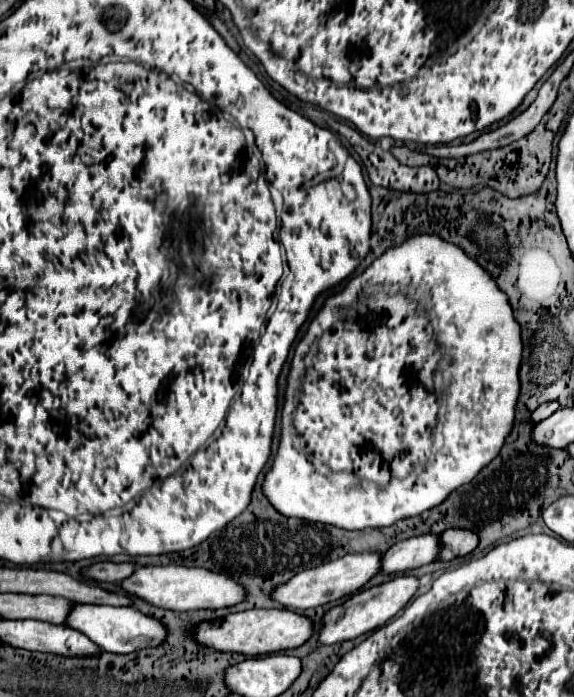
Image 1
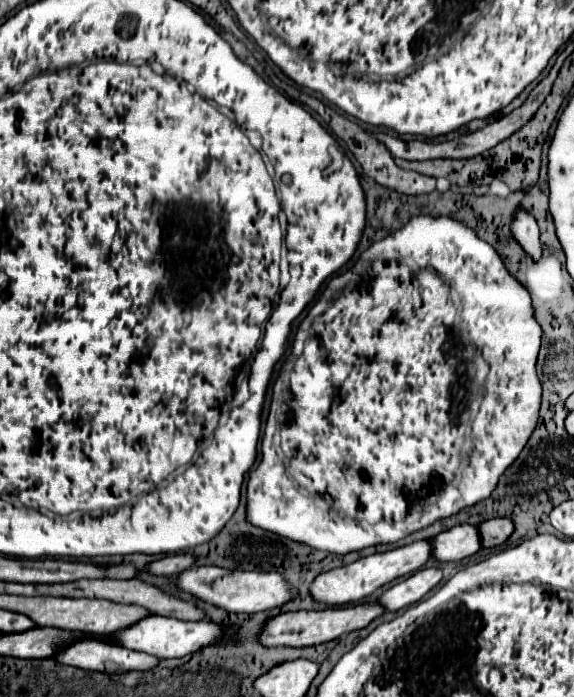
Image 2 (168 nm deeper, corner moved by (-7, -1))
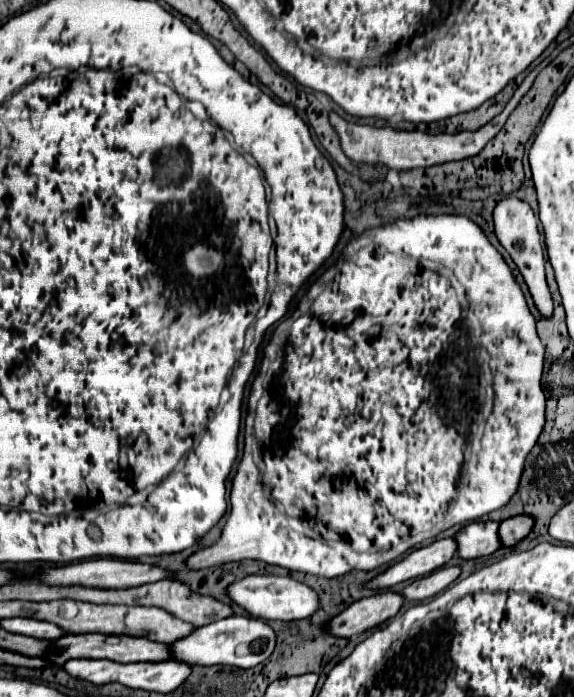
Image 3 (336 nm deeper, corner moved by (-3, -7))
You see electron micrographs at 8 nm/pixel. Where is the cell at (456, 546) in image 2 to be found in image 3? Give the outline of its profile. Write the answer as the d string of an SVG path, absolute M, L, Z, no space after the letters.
M476 521L464 525L454 537L458 541L458 555L464 559L476 559L498 551L502 547L498 537L498 525L500 523L496 521L488 521L488 523Z

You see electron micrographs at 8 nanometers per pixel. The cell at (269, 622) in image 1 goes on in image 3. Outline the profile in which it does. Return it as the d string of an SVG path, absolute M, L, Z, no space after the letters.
M384 591L376 593L372 597L362 597L360 601L354 601L348 609L344 609L338 617L334 617L328 623L328 631L336 637L352 637L360 635L386 619L394 617L404 603L402 593Z

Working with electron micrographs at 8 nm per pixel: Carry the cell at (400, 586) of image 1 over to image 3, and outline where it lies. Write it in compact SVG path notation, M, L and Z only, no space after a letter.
M442 567L426 577L418 577L414 579L404 591L402 595L410 601L422 601L422 599L430 599L434 595L438 595L440 591L444 591L450 583L454 583L460 577L462 569L460 567Z

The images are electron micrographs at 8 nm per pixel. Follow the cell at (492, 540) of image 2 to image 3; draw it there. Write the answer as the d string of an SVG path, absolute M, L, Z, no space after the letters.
M516 515L516 517L510 517L510 519L502 521L502 525L500 525L502 543L506 547L516 545L524 537L528 537L528 533L532 531L532 525L534 525L534 519L528 517L528 515Z

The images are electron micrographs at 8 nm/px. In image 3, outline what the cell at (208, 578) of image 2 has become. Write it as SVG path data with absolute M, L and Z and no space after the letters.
M250 575L234 585L228 587L230 597L234 599L236 605L244 607L252 617L260 617L264 621L278 619L278 621L300 621L308 619L318 611L318 593L310 589L308 585L292 579L292 577L260 577L260 575Z

